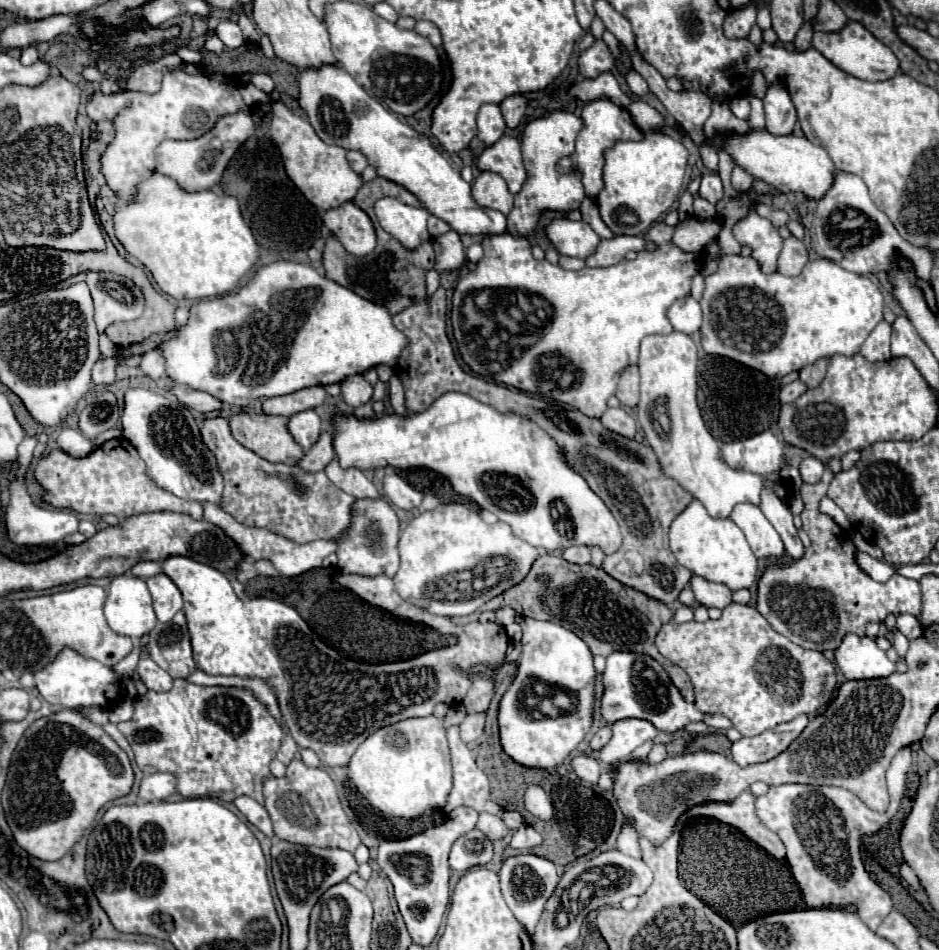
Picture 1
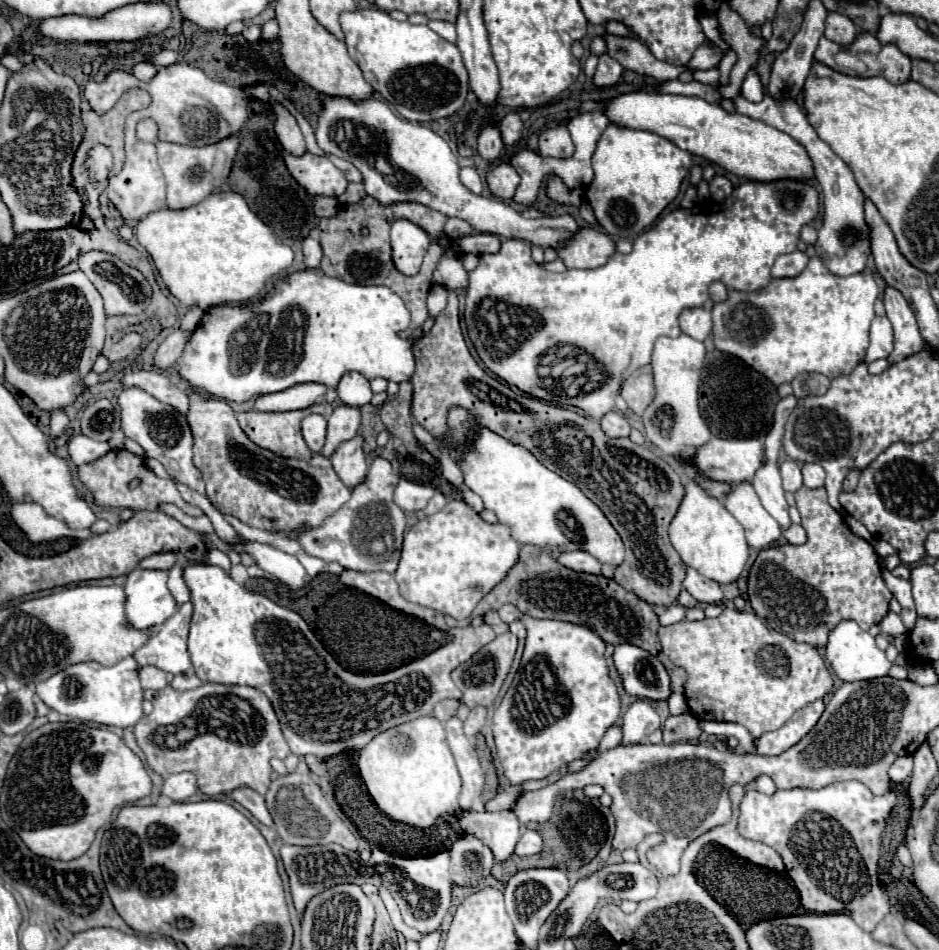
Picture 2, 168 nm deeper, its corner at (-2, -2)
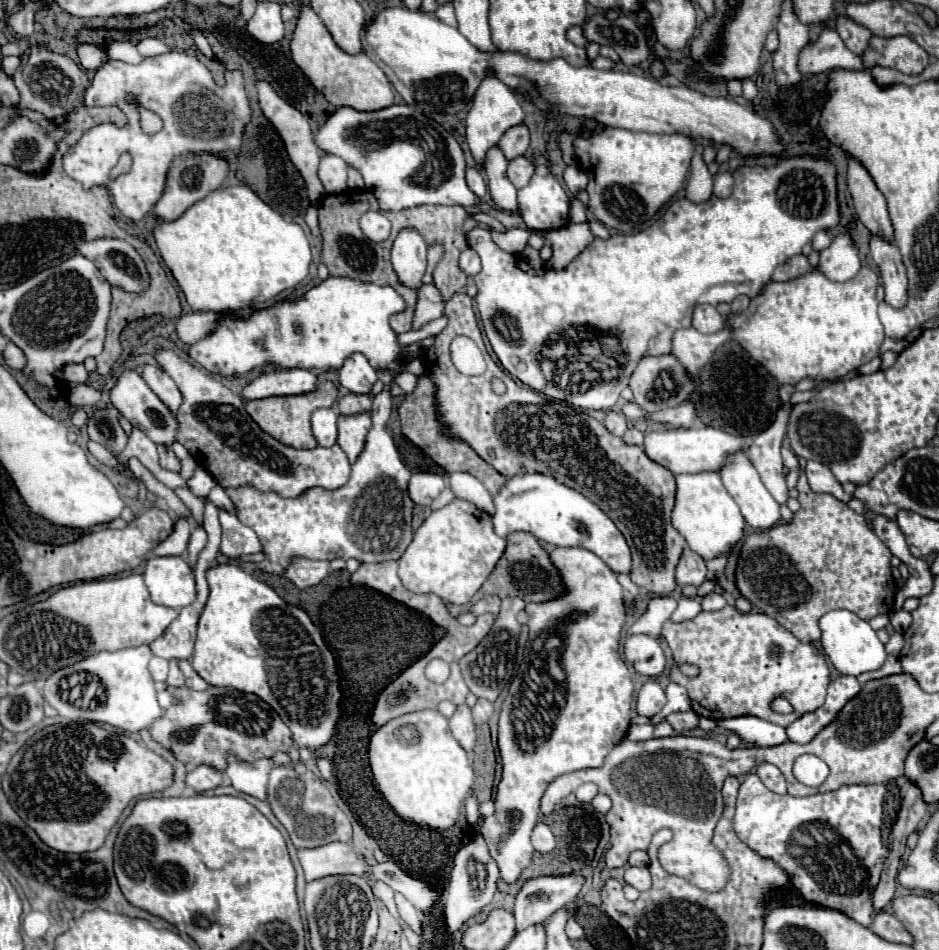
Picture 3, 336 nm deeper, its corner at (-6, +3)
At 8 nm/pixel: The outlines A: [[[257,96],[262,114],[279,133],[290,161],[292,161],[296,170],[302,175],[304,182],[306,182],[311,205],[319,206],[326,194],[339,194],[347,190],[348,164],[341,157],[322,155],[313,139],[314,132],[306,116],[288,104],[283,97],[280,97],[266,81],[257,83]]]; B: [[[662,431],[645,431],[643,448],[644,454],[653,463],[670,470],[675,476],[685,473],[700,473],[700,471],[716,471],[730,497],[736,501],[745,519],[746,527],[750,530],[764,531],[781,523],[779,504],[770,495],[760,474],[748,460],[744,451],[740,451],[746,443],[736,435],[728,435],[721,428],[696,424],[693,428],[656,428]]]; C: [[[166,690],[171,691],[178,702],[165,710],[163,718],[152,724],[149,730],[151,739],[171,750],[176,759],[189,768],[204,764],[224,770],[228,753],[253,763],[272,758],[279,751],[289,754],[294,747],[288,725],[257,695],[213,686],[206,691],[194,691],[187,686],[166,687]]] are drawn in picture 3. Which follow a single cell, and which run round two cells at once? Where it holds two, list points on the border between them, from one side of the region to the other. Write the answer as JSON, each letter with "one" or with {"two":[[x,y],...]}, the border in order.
{"A":{"two":[[322,155],[319,158],[316,173],[323,189],[327,193]]},"B":{"two":[[739,451],[730,451],[723,458],[717,471]]},"C":"one"}

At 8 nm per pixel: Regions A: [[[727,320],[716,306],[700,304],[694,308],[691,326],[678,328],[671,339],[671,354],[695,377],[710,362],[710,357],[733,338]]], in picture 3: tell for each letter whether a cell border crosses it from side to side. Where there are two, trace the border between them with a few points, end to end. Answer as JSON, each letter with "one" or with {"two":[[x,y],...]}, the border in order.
{"A":{"two":[[691,326],[705,333],[712,333],[727,326]]}}

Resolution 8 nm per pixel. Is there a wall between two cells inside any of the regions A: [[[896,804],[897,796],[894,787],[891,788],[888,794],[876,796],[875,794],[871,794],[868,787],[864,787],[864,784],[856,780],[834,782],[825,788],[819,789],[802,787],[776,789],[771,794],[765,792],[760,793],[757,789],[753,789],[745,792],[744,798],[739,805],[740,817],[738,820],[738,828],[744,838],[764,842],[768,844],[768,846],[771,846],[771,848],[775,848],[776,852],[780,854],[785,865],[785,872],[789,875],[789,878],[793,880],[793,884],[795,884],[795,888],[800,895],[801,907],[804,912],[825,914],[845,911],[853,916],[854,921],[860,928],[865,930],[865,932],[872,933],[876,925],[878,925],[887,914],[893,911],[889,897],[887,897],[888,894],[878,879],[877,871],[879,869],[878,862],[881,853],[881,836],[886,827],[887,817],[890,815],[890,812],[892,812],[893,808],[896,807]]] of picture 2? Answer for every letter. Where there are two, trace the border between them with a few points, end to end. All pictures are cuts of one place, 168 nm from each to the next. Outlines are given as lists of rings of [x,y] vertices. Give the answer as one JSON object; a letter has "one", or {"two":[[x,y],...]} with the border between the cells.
{"A":"one"}

